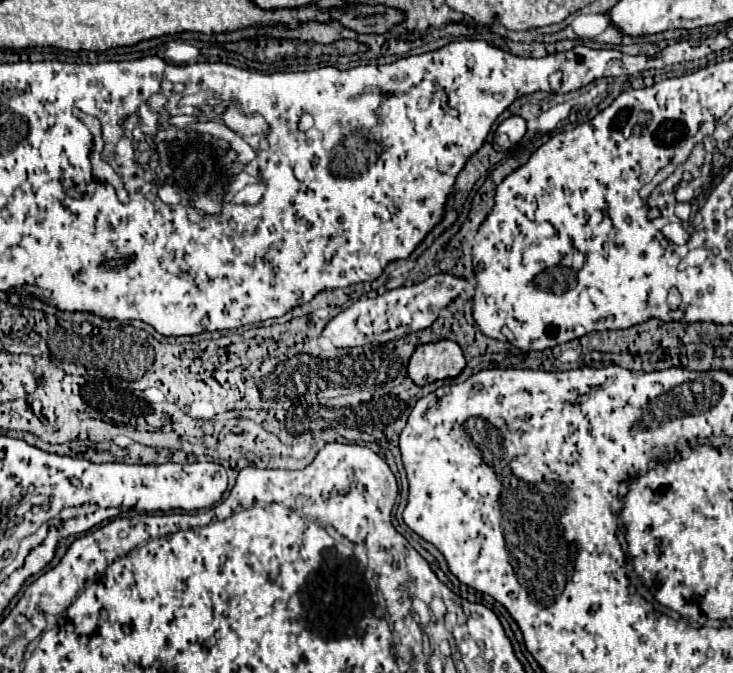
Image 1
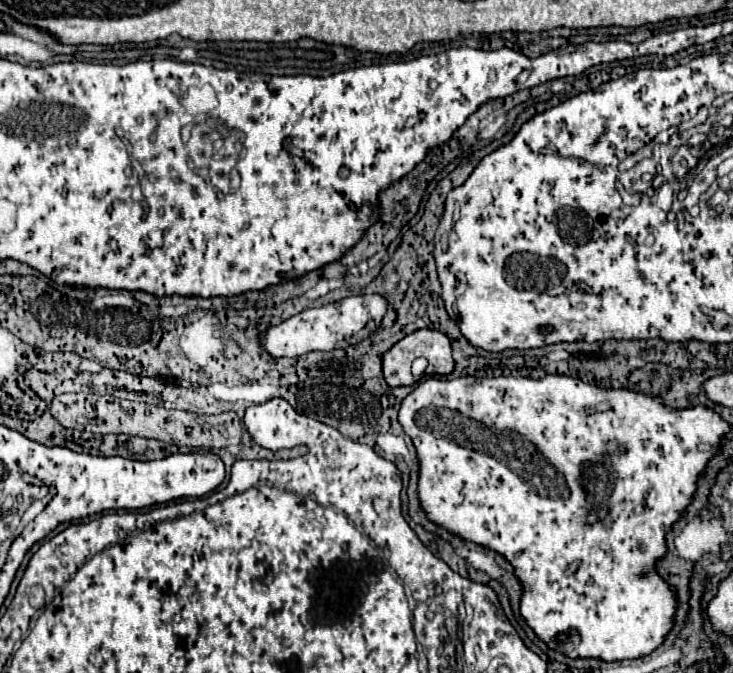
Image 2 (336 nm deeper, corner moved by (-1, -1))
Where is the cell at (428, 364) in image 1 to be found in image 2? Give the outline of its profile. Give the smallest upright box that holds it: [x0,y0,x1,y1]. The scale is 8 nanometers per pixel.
[381,330,455,386]

